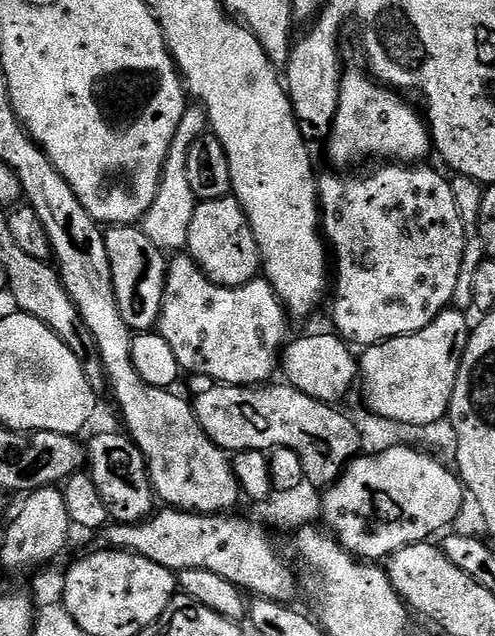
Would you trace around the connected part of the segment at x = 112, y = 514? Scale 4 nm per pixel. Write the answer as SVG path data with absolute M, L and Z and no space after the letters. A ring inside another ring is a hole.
M100 433L92 442L87 442L86 469L94 483L98 483L98 491L102 491L102 499L106 499L108 515L113 522L142 521L152 516L158 498L152 488L152 477L148 474L148 464L142 451L131 437L120 433Z

